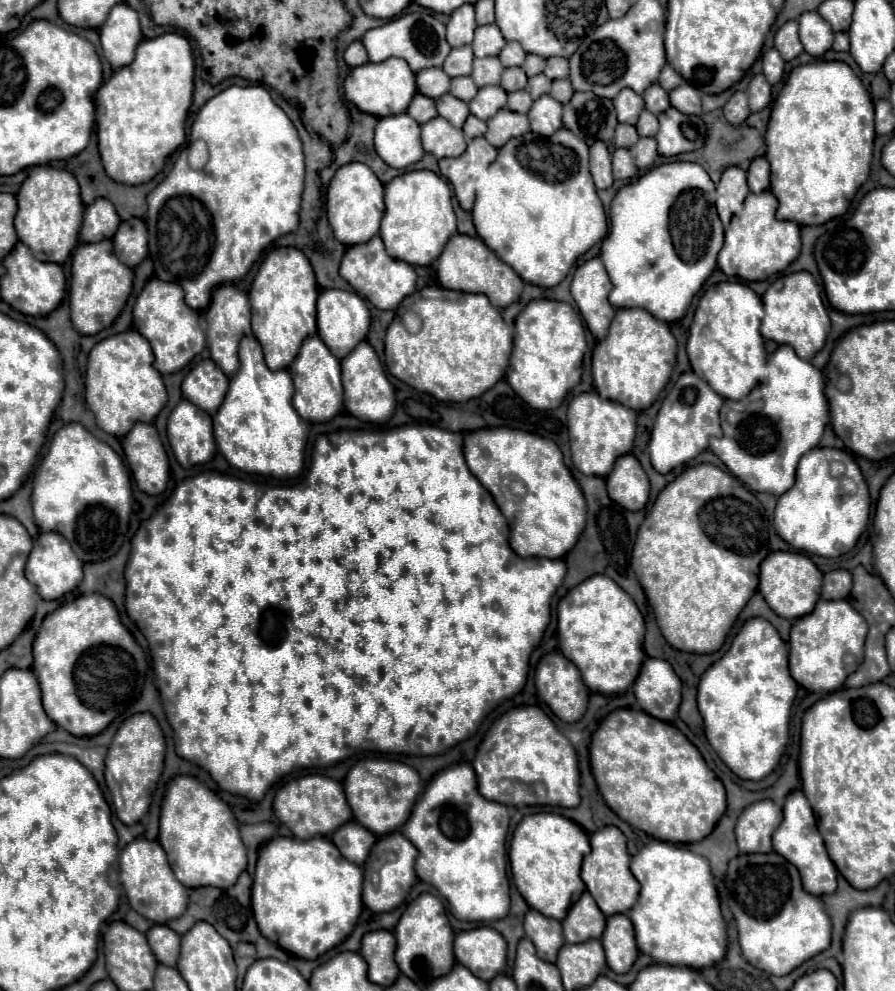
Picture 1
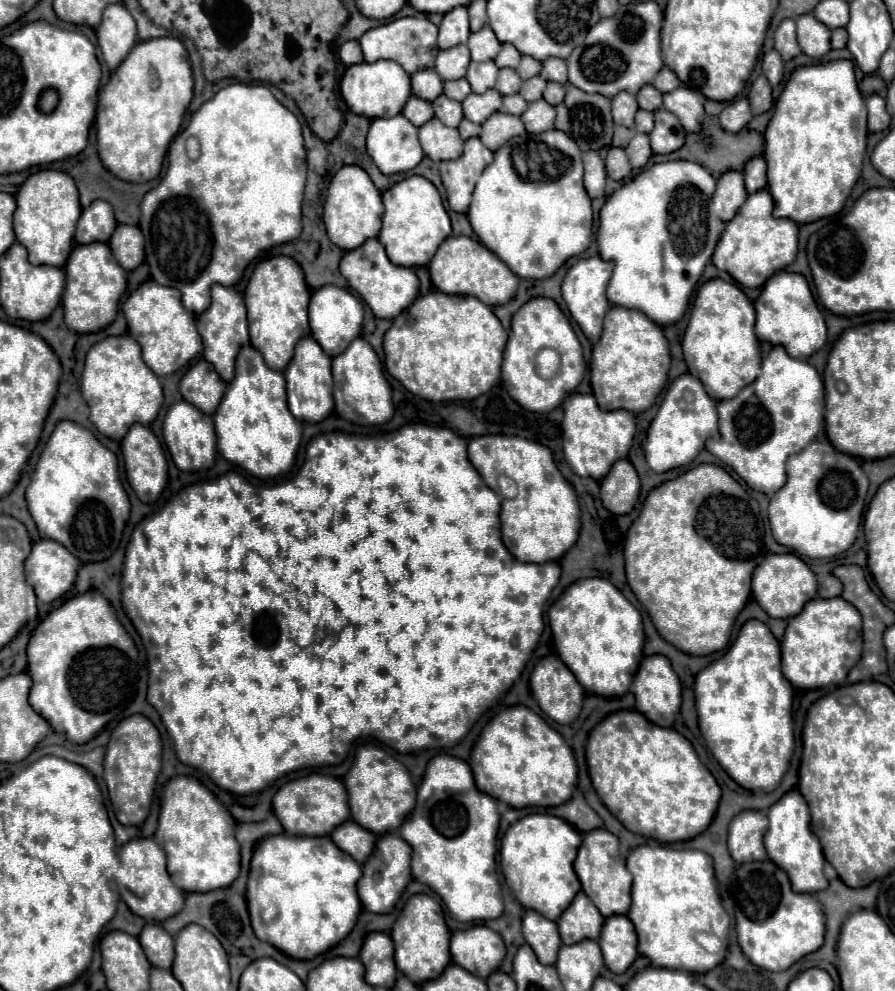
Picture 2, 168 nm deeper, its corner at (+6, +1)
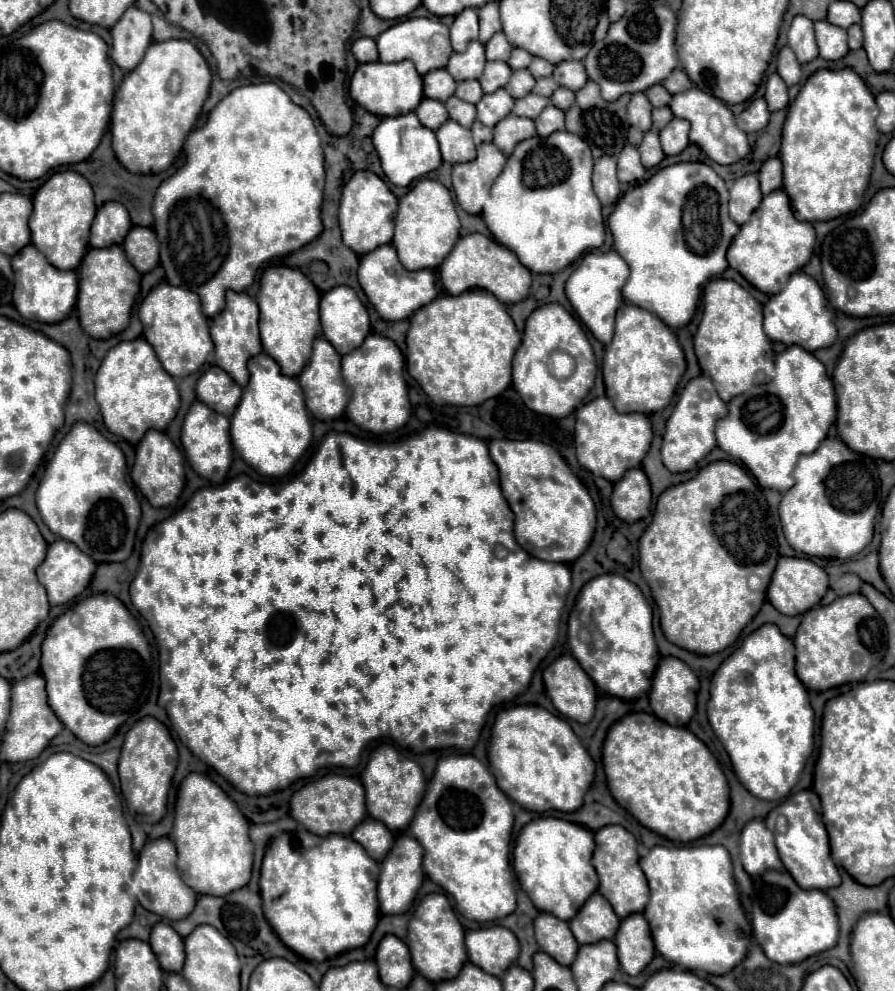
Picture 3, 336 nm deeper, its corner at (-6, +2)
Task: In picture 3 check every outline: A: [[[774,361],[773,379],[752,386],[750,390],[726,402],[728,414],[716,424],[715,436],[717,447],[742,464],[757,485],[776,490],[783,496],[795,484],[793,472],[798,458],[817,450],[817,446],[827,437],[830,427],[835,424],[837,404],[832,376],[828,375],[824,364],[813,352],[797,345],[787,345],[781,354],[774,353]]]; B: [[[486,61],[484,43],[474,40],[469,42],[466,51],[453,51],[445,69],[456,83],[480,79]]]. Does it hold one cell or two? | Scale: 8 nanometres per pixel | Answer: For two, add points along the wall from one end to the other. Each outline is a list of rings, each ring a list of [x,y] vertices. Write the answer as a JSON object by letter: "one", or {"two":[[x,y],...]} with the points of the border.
{"A":"one","B":"one"}

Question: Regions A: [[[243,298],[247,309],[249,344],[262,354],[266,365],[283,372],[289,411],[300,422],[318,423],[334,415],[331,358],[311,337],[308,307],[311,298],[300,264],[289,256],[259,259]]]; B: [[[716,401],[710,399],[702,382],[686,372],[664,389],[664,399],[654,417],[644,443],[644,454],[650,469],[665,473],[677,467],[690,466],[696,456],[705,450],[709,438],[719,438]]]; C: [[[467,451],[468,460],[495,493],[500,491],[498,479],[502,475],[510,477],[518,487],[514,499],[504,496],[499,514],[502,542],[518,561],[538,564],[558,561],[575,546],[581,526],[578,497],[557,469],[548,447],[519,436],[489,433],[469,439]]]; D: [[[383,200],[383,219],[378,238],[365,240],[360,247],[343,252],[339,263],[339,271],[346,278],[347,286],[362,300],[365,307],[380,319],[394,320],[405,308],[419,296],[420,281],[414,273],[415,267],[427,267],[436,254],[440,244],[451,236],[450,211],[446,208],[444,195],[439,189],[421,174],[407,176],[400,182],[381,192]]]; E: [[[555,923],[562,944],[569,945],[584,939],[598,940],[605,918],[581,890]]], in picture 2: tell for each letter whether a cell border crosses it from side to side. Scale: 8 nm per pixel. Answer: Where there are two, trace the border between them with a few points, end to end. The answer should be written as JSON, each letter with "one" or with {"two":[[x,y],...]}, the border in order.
{"A":{"two":[[310,336],[304,336],[295,345],[292,357],[282,371]]},"B":"one","C":"one","D":{"two":[[376,238],[383,246],[387,257],[393,263],[412,268]]},"E":"one"}

